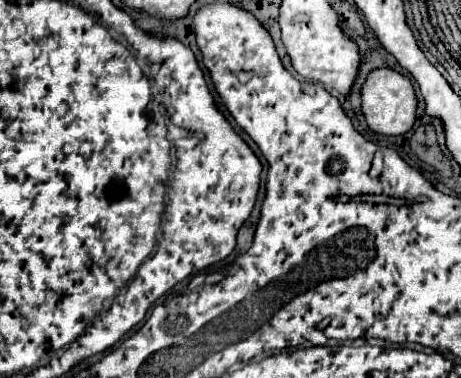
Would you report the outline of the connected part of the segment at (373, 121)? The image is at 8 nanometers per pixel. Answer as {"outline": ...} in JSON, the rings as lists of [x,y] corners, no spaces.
{"outline":[[[377,68],[369,72],[361,88],[361,110],[363,110],[367,126],[373,132],[385,134],[385,136],[405,134],[415,124],[415,108],[417,108],[417,98],[415,98],[415,90],[409,78],[401,76],[399,72],[391,68]]]}

